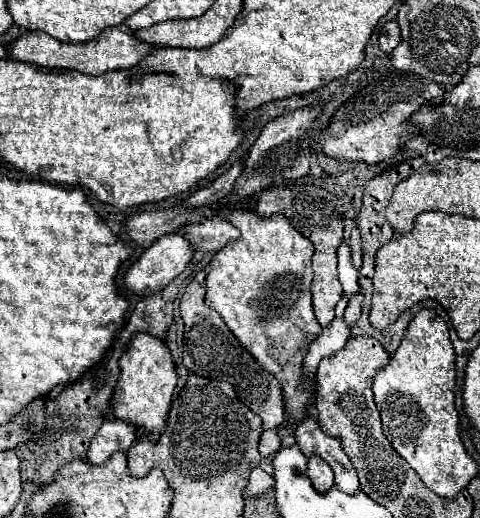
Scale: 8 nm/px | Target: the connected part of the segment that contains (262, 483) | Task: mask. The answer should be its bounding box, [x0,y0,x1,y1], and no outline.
[243,468,275,502]

